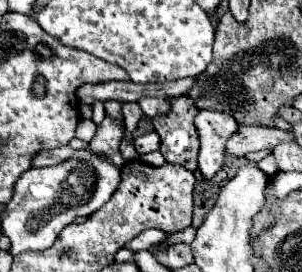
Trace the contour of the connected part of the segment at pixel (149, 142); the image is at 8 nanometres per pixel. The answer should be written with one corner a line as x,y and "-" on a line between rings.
151,131
151,133
143,135
143,137
137,137
133,143
135,143
135,149
137,149
139,155
151,153
151,151
159,149
159,135
155,131

